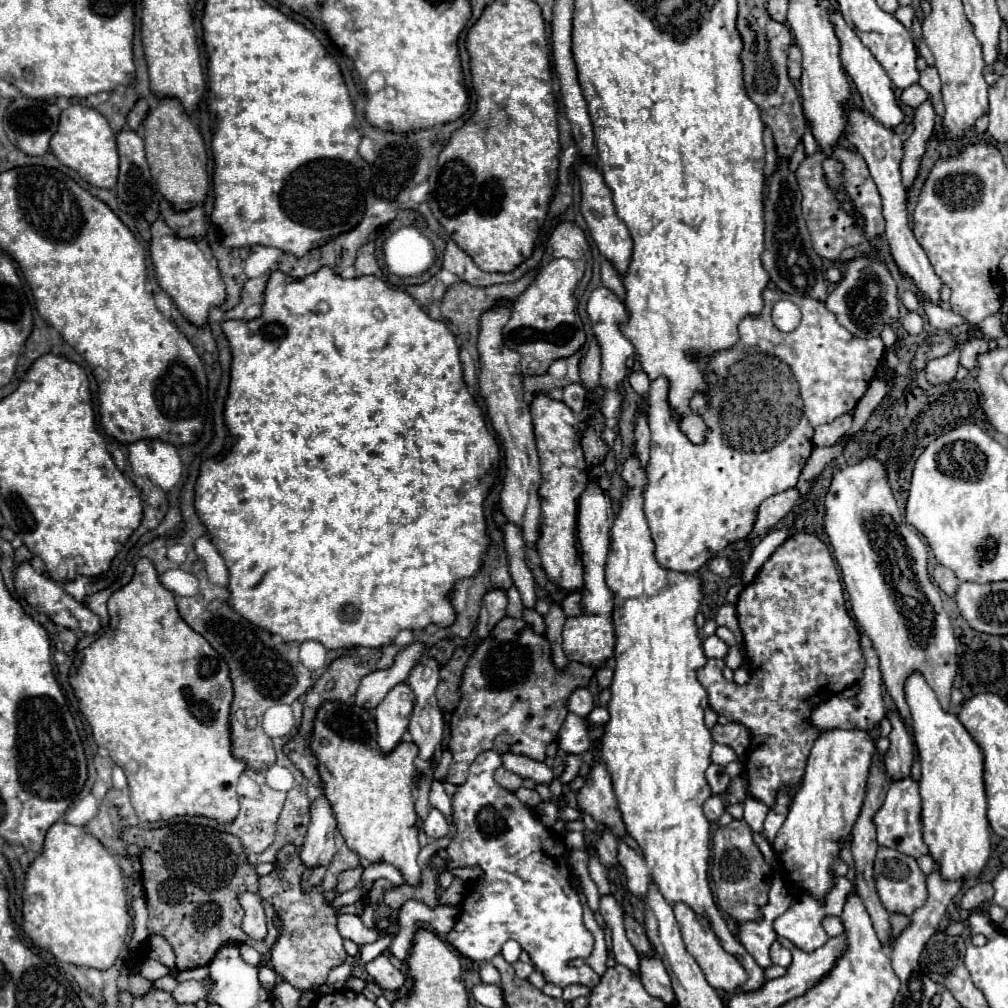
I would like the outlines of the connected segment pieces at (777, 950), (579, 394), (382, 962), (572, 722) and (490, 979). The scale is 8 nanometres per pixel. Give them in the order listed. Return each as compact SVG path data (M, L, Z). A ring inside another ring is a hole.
M778 941L772 943L770 947L770 959L774 965L782 965L782 967L788 967L788 961L792 961L792 955L788 953L786 947L782 947Z
M572 383L572 385L564 387L562 401L578 415L582 411L582 407L584 407L584 393L586 391L584 391L584 387L580 383Z
M378 955L374 961L370 961L366 965L366 971L376 985L380 985L382 989L388 989L388 991L396 991L404 983L404 975L400 973L398 967L394 967L390 963L390 959L386 955Z
M574 713L566 715L564 725L560 727L558 745L562 747L564 753L584 753L590 749L592 739L590 739L590 733L588 733L582 717L578 717Z
M482 963L478 969L478 975L484 983L498 983L500 981L500 973L496 971L496 967L492 963Z

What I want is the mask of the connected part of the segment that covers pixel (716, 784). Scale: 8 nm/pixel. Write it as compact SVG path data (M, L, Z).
M710 763L706 769L706 781L714 795L722 795L730 783L730 775L724 771L724 767Z

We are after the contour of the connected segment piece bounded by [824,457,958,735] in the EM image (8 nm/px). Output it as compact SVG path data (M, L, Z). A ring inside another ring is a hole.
M872 457L866 461L860 461L858 465L850 465L840 469L830 485L830 491L826 495L826 517L824 517L824 529L830 537L834 557L842 569L842 579L848 591L848 599L852 605L852 615L856 625L862 629L862 633L868 633L878 657L880 657L880 673L882 683L896 703L908 733L912 735L912 719L910 709L906 705L904 697L904 683L912 673L924 675L926 683L936 693L940 705L944 711L950 711L950 687L956 675L958 667L958 655L956 655L956 637L952 631L950 617L944 613L940 589L930 581L928 577L928 545L924 543L922 535L904 521L900 515L900 509L896 505L896 499L890 491L886 471L884 467Z

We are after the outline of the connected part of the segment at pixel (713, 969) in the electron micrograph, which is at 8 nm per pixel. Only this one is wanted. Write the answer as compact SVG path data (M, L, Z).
M676 903L674 905L674 915L676 915L676 923L680 927L680 933L682 933L682 939L684 939L684 945L686 945L686 951L696 959L696 963L700 965L700 969L704 971L704 977L706 981L714 987L714 989L722 989L726 993L734 993L738 991L746 981L748 981L748 973L742 969L742 965L722 949L722 945L718 943L712 927L708 925L708 919L706 917L700 917L696 915L688 905L684 903Z

